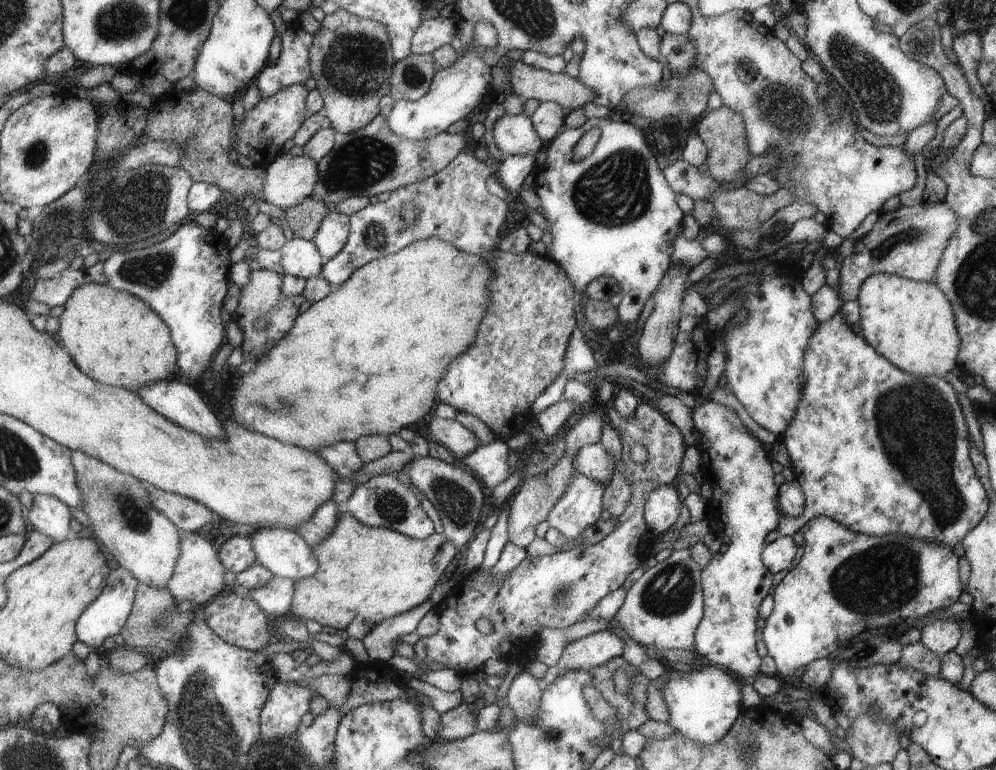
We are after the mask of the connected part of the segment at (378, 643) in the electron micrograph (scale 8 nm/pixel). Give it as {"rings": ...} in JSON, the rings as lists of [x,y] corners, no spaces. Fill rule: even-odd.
{"rings":[[[426,600],[418,608],[412,608],[404,614],[398,614],[390,620],[384,620],[382,623],[371,627],[370,632],[361,639],[370,659],[373,662],[386,663],[390,658],[393,658],[395,655],[394,643],[400,636],[417,630],[420,621],[433,608],[432,602]]]}

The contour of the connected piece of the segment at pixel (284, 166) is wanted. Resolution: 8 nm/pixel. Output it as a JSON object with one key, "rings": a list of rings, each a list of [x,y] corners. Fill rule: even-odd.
{"rings":[[[280,155],[265,167],[262,194],[264,201],[276,207],[297,206],[308,196],[318,182],[317,162],[308,156]]]}

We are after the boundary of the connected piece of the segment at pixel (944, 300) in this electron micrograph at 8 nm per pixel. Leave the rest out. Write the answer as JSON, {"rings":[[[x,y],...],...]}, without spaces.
{"rings":[[[874,274],[858,294],[862,337],[898,369],[914,376],[944,377],[958,369],[961,340],[954,322],[953,304],[934,283]]]}

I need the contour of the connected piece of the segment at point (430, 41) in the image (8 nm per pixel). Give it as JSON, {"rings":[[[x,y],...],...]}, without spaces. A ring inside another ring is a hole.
{"rings":[[[454,16],[426,20],[413,39],[413,54],[433,54],[443,45],[451,44],[457,36],[457,25]]]}

